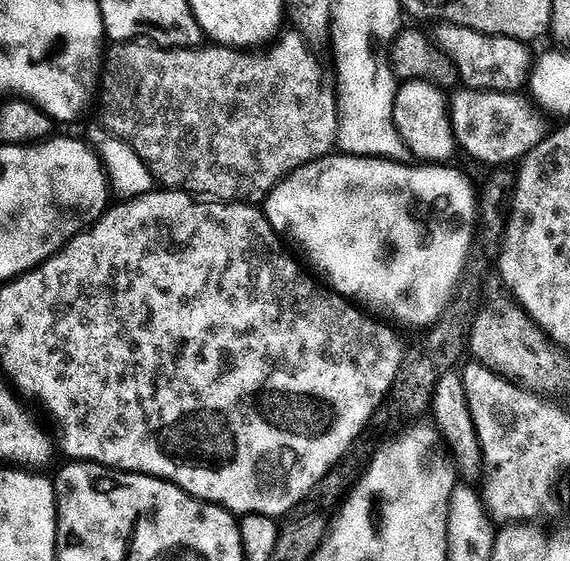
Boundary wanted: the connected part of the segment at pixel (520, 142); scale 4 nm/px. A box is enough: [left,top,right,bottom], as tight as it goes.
[449,88,546,166]

